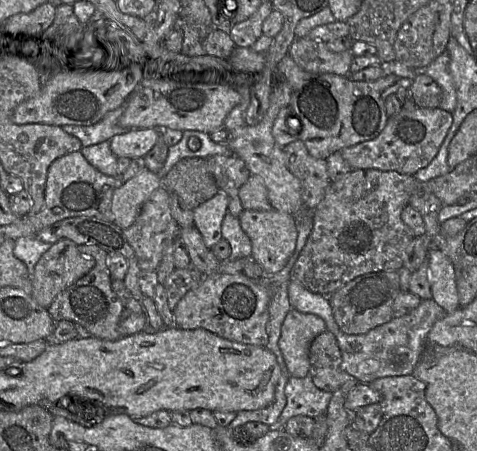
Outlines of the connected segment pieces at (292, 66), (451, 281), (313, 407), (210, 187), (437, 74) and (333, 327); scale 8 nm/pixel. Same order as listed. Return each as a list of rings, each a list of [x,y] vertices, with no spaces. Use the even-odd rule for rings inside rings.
[[[289,54],[277,64],[276,76],[290,86],[289,107],[301,124],[299,139],[312,157],[325,160],[344,148],[378,136],[388,118],[385,99],[396,94],[399,88],[409,88],[412,83],[412,79],[390,73],[375,81],[355,81],[350,76],[307,72],[297,65]]]
[[[436,247],[429,249],[427,263],[432,299],[446,314],[453,313],[460,307],[453,264]]]
[[[311,376],[289,377],[285,385],[286,405],[272,429],[283,429],[286,422],[295,416],[316,418],[326,413],[333,393],[318,389]]]
[[[191,157],[179,160],[162,178],[162,186],[194,210],[220,192],[206,159]]]
[[[445,51],[423,70],[416,71],[424,72],[440,86],[442,90],[442,99],[438,107],[452,114],[456,107],[457,97],[449,63],[450,57],[447,51]]]
[[[294,281],[289,282],[288,295],[292,309],[320,317],[325,322],[328,331],[334,335],[339,333],[328,297],[310,292]]]

